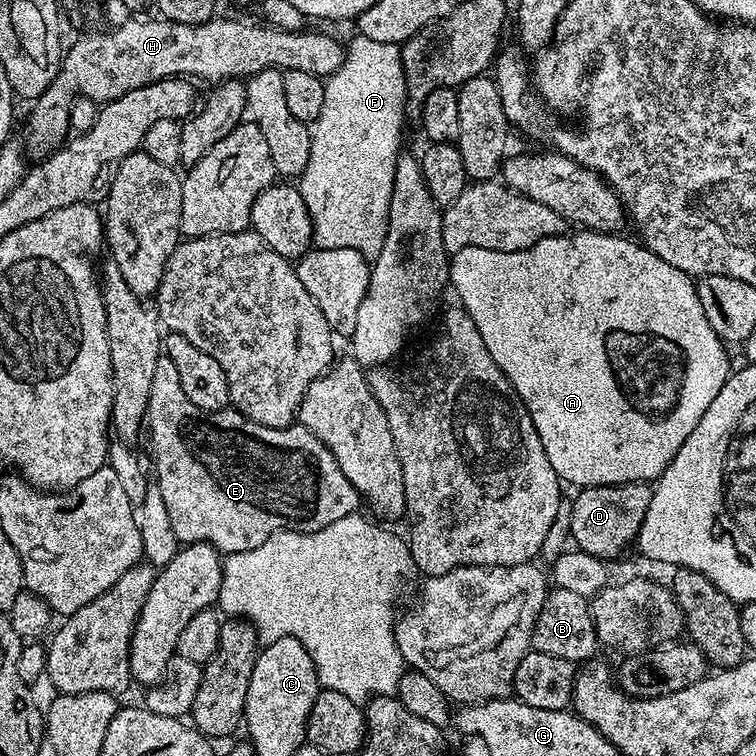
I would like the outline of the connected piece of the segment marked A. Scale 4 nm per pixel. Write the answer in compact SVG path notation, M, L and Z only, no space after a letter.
M592 231L592 268L576 268L568 260L568 252L552 252L552 260L528 260L528 248L518 250L520 260L510 258L512 276L520 276L520 268L528 268L528 276L544 276L544 292L552 292L552 284L560 284L560 300L576 300L576 308L560 308L560 316L538 316L538 318L516 318L518 328L538 328L544 332L544 350L528 348L528 356L499 354L500 368L507 374L508 380L516 388L528 407L532 421L542 438L546 456L550 464L560 475L561 481L577 484L577 489L598 487L599 484L626 484L636 481L655 482L668 469L669 464L687 443L695 428L699 427L707 410L718 398L730 375L728 352L720 341L718 333L712 329L708 316L704 313L704 304L696 293L696 284L691 275L675 268L662 258L655 256L643 243L623 240L620 234L605 234Z

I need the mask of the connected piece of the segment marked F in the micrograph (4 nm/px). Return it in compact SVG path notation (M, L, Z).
M360 36L358 42L361 48L350 52L339 70L327 77L324 105L319 118L310 128L310 162L304 175L299 177L298 187L308 207L312 219L312 234L319 247L352 248L365 257L372 258L382 250L388 233L388 211L392 202L396 158L401 151L400 119L404 116L406 81L397 45L374 42L366 36Z

